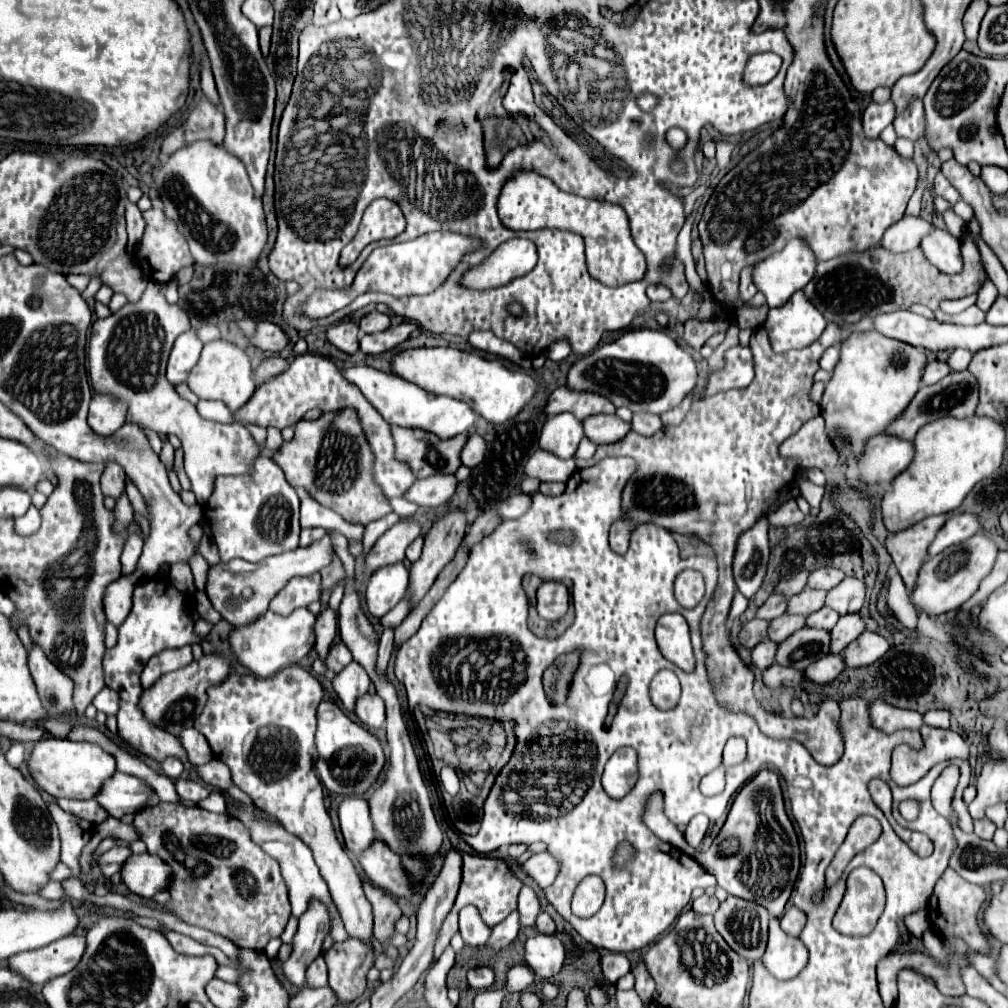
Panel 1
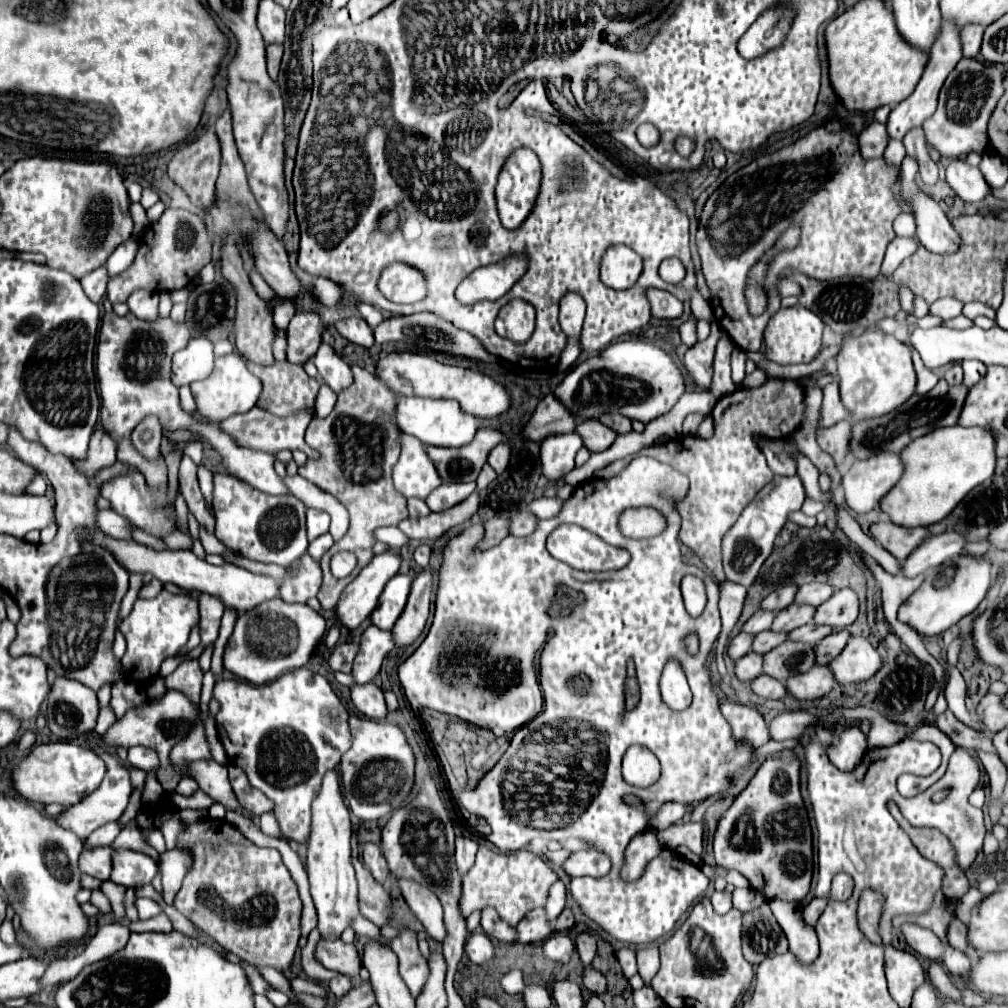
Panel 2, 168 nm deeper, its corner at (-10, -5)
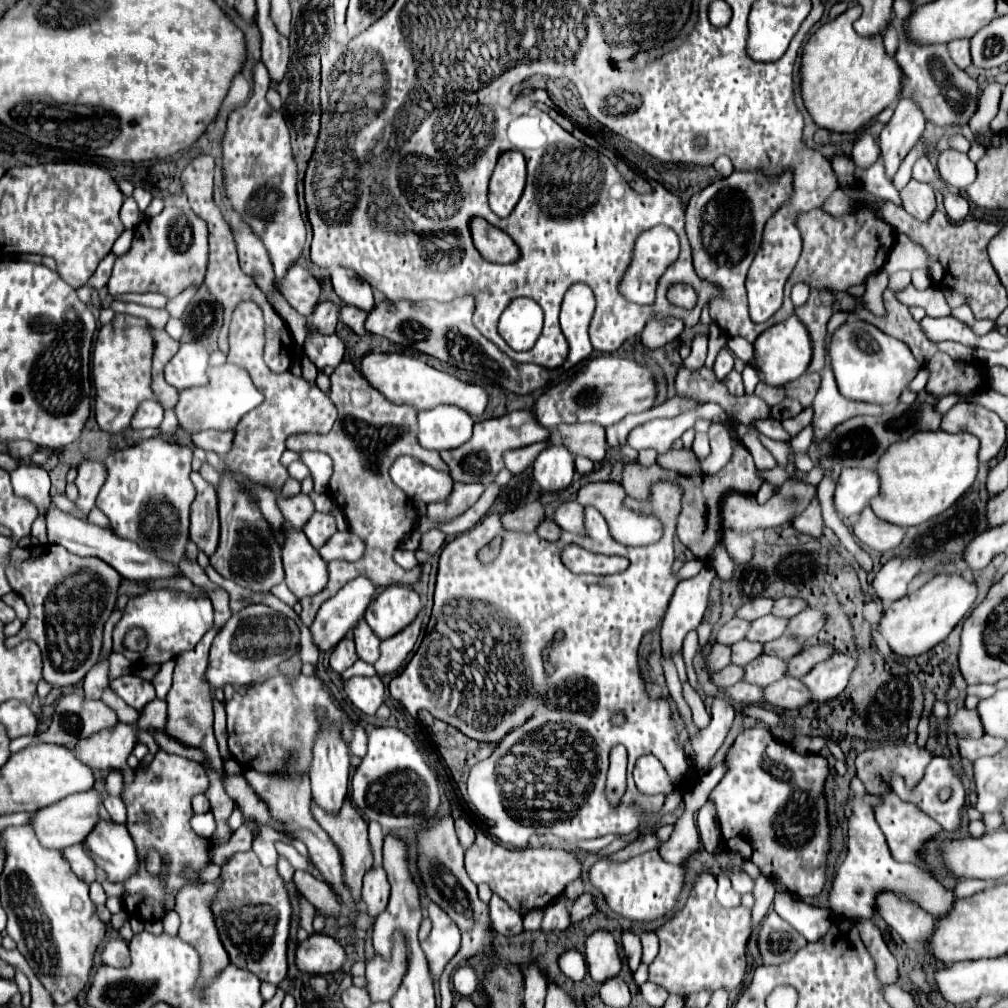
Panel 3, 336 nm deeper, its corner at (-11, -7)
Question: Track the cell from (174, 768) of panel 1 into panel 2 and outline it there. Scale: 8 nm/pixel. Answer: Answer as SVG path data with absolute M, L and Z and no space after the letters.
M182 778L180 784L178 784L178 788L176 788L176 792L182 794L182 796L190 796L196 790L198 790L198 782L194 778Z

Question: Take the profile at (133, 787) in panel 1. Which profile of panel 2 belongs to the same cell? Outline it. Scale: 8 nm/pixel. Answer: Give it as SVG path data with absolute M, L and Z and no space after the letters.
M90 744L90 748L108 764L108 772L106 772L106 776L104 776L104 780L102 780L102 784L100 784L100 788L98 790L94 790L90 796L86 796L84 800L80 800L78 804L74 804L74 806L68 806L62 814L58 814L56 818L54 818L54 822L58 824L58 826L62 826L64 830L70 830L70 832L74 832L82 842L96 830L96 828L100 828L100 826L104 826L106 822L112 822L112 820L118 820L120 816L122 816L122 812L126 810L126 806L128 806L128 800L130 800L130 796L132 796L132 784L130 784L130 776L128 776L128 768L122 764L122 762L118 762L116 758L112 758L108 752L106 752L106 748L102 746L102 744Z

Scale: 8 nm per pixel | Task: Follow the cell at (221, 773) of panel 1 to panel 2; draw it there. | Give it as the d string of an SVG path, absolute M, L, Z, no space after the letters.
M228 766L230 772L230 784L232 790L236 794L236 798L240 800L240 804L244 808L248 808L252 814L262 816L264 812L272 812L274 810L274 802L268 800L268 796L260 790L254 790L246 778L246 774L238 768L238 766Z

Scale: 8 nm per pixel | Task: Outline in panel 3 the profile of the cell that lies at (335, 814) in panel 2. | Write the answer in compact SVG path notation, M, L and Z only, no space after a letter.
M325 726L317 740L315 740L315 748L313 748L313 764L311 764L311 792L313 792L313 800L315 804L325 810L327 814L339 814L345 798L347 798L347 788L349 788L349 752L347 746L343 742L343 738L339 736L337 730L333 730L331 726Z

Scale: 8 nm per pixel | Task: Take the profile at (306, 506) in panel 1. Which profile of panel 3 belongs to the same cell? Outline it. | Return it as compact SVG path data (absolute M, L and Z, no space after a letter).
M315 512L315 514L309 518L309 522L303 526L303 532L305 532L305 536L309 538L311 546L317 548L317 546L323 546L323 542L327 542L327 538L331 538L331 536L337 532L337 528L335 528L333 516Z

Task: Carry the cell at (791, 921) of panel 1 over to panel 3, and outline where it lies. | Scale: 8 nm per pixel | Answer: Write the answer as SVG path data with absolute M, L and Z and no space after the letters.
M853 776L849 780L849 790L851 790L851 816L847 820L849 824L849 852L845 860L841 862L837 876L831 884L829 890L829 908L837 916L847 916L847 918L873 918L875 916L875 900L881 892L885 890L903 890L907 894L915 894L919 900L919 906L931 914L935 922L943 916L943 912L951 910L953 902L957 900L953 890L943 888L931 874L925 870L913 866L913 864L899 864L893 860L889 846L885 842L885 836L875 822L873 808L865 802L865 796L869 794L865 784Z

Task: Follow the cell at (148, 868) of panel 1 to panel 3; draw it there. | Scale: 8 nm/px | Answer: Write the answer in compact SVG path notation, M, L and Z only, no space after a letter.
M101 820L87 836L85 846L109 882L125 882L141 868L137 848L125 824Z

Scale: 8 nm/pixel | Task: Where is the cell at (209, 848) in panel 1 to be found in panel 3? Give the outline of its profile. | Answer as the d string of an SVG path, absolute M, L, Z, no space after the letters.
M253 850L237 852L235 856L231 856L221 866L221 882L217 886L217 894L211 898L211 912L219 930L219 938L231 958L231 964L255 972L261 980L269 980L273 984L279 984L287 976L287 946L293 906L287 892L287 884L279 876L275 866L263 866Z

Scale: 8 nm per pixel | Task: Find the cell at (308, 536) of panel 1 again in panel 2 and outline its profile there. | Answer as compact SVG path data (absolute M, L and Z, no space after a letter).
M322 534L322 536L318 536L314 542L310 542L310 546L308 546L308 554L310 554L314 560L320 560L320 558L324 556L324 552L330 550L332 544L334 544L332 536L330 536L330 534Z

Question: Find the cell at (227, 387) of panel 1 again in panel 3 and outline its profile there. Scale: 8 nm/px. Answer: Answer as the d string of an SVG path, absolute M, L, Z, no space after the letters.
M225 362L223 366L209 368L207 370L209 382L199 388L187 388L179 394L179 402L175 406L175 414L179 418L181 428L185 428L189 434L201 432L201 430L231 430L239 424L239 420L251 412L255 406L263 402L263 394L255 388L251 378L245 374L241 366Z

